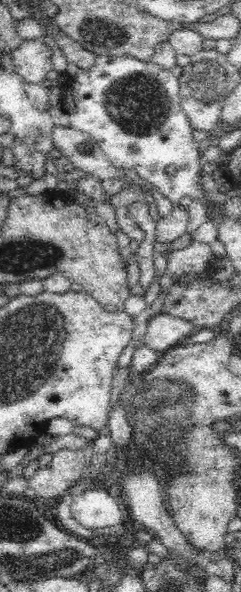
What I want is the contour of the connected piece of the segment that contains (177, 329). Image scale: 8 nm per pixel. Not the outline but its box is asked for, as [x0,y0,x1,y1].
[143,313,196,353]

